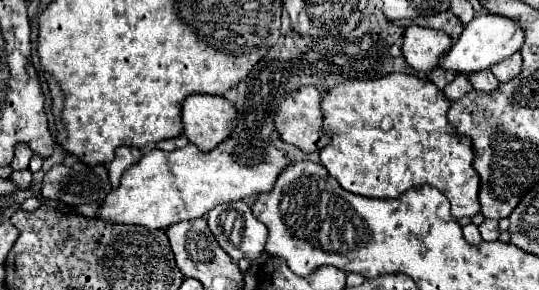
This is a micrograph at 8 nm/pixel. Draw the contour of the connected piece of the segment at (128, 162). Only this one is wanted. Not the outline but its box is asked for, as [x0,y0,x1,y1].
[109,147,141,187]

